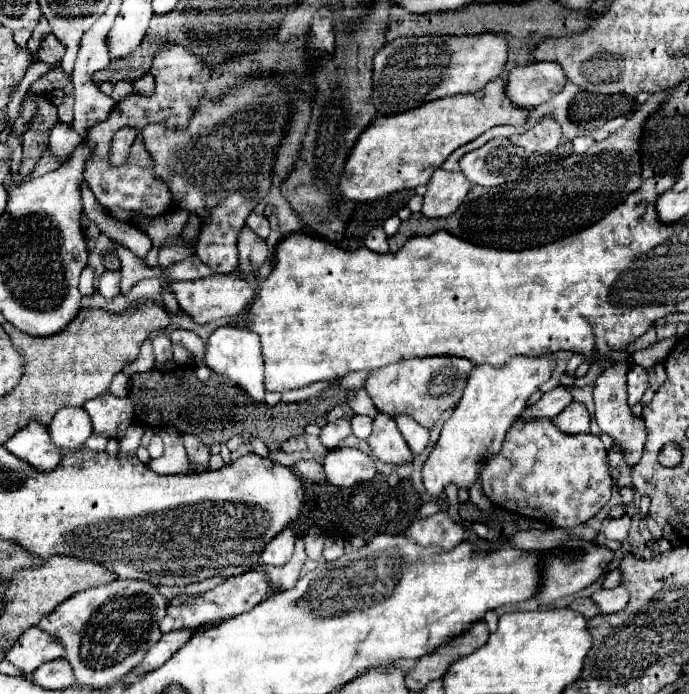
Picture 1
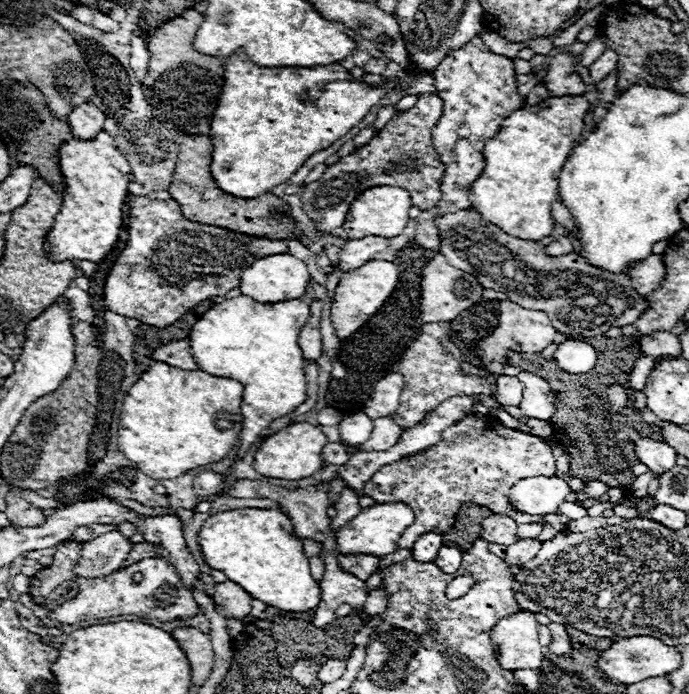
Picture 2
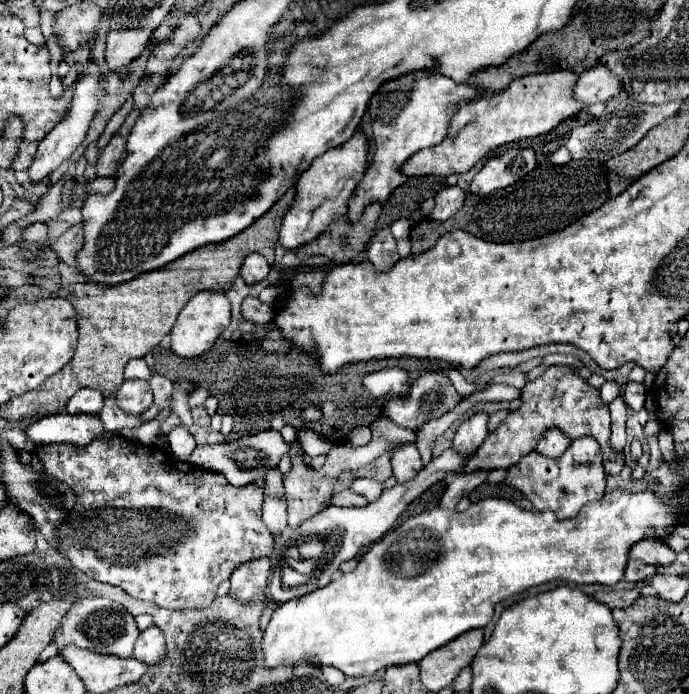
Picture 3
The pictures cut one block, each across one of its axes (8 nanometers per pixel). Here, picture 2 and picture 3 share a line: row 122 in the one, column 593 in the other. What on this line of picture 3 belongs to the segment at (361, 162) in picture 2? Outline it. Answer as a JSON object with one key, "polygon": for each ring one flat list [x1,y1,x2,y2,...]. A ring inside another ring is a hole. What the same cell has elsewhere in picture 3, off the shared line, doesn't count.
{"polygon":[[550,366,542,372,540,378,528,382,522,388,522,406,514,412,508,412,506,420,488,434,484,444,478,448,476,458,466,462,464,470,474,472,510,468,522,458,522,454,534,452,540,436,550,428,558,428,572,440,582,436,596,438,602,446,606,474,620,474,624,468,624,452,616,452,610,446,610,410,608,404,600,400,600,390,592,388,576,370,568,366]]}

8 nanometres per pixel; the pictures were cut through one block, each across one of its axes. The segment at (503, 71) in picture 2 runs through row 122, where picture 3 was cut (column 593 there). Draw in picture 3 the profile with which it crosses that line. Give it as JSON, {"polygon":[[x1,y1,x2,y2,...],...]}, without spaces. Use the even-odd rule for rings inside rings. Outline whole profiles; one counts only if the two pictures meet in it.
{"polygon":[[594,438,572,440,568,450,556,460,540,456,536,452,526,454,516,466,508,470,506,484,520,490,536,510,550,508,560,520,572,518,584,504,600,500,606,492,606,472,602,468,600,444]]}

